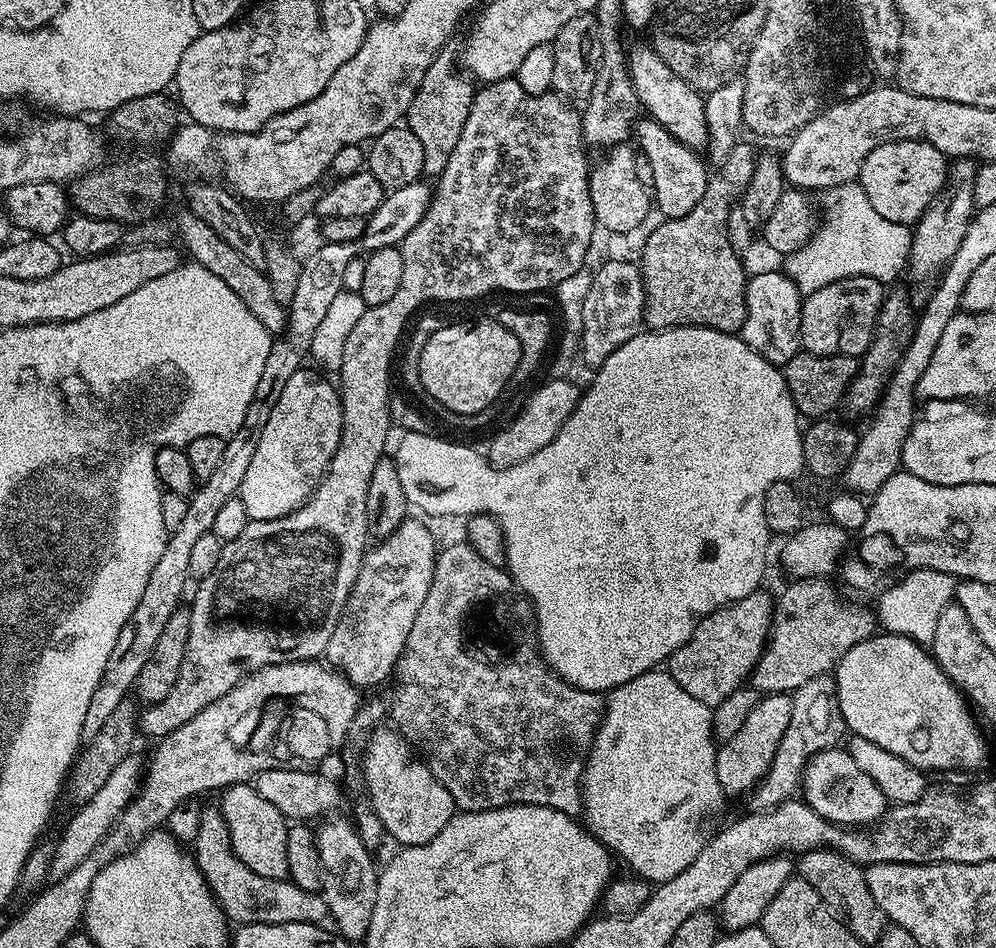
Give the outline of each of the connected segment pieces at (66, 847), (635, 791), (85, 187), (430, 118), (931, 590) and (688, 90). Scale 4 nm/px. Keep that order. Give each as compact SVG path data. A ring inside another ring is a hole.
M133 754L118 762L117 769L114 770L114 774L110 774L110 778L106 778L102 790L98 790L94 798L90 798L75 809L77 812L69 818L64 834L60 838L60 845L55 845L54 848L52 864L48 867L48 875L52 880L66 878L66 874L70 874L74 866L81 864L90 854L90 850L94 850L94 846L98 846L98 842L106 838L106 834L116 824L116 819L122 814L122 810L126 810L128 803L135 798L142 779L142 760L139 760L138 756Z
M666 670L647 672L612 689L606 696L606 711L620 716L630 710L618 708L620 702L632 702L636 704L634 710L640 710L634 716L642 716L638 720L642 728L632 728L642 732L640 740L644 740L644 726L650 722L646 716L654 716L652 724L662 722L662 744L658 744L658 756L638 756L634 752L638 742L622 744L624 756L614 756L614 764L610 764L614 778L610 792L582 798L582 816L592 835L619 859L621 856L639 879L664 884L698 858L706 843L700 823L726 803L716 773L718 744L712 732L713 709L686 694Z
M136 156L129 164L124 160L117 164L105 163L85 176L79 176L66 188L71 207L86 216L116 220L121 226L131 226L149 219L164 196L166 164L161 157L160 160L156 156Z
M451 50L437 54L434 62L430 62L426 74L422 74L422 82L414 94L414 102L410 102L408 107L406 127L422 146L425 177L438 178L442 170L446 170L446 162L450 162L454 146L458 146L458 137L462 134L462 126L466 126L466 114L470 114L472 105L474 87L472 88L471 83L473 81L463 71L458 70L457 53L455 56Z
M917 568L901 578L903 579L900 582L891 583L877 597L876 616L879 625L891 635L910 637L922 645L931 645L935 627L938 626L938 617L956 595L958 578L929 568Z
M647 43L636 44L627 49L628 72L632 75L632 85L638 94L643 111L651 119L657 120L674 138L697 150L707 149L708 131L706 130L706 110L704 96L695 92L662 58L656 56L656 51Z

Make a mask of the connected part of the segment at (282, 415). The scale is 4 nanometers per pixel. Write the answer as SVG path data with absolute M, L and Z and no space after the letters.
M306 371L291 375L290 382L283 387L263 427L254 458L246 469L246 478L242 478L238 498L242 506L246 506L249 520L282 518L301 508L327 472L334 450L338 450L344 429L341 393L333 381L331 384L323 380L319 371Z

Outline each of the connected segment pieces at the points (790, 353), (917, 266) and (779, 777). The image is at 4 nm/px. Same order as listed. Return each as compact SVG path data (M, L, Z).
M784 270L760 272L757 276L749 275L746 286L746 318L742 329L742 338L746 342L746 346L750 346L750 350L762 354L762 358L766 358L766 362L777 366L788 364L790 358L794 358L802 350L800 347L800 319L803 305L804 296Z
M956 158L951 161L944 188L914 225L912 248L906 267L908 272L936 278L943 273L950 258L954 258L954 250L958 250L962 237L966 234L966 226L974 215L974 176L977 167L977 161L972 158Z
M831 675L810 678L810 682L798 686L791 697L790 726L786 726L786 734L782 734L782 742L778 742L778 750L774 750L770 770L750 796L751 807L756 810L771 810L793 799L801 791L804 768L810 757L827 748L837 747L846 736L842 710L838 706L836 682Z

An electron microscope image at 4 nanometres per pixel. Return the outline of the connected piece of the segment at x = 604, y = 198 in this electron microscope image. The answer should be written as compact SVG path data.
M627 143L617 144L607 149L605 160L591 165L588 174L588 189L594 206L597 225L608 232L632 232L654 208L650 189L638 182L634 166L637 153L628 149Z

